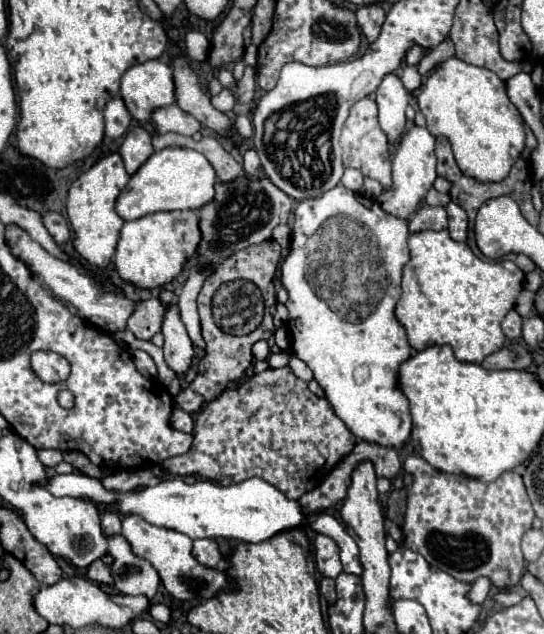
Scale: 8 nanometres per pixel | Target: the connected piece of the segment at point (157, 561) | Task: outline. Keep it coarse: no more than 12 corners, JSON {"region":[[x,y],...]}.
{"region":[[122,521],[134,555],[152,563],[180,601],[202,603],[234,587],[192,557],[192,539]]}

